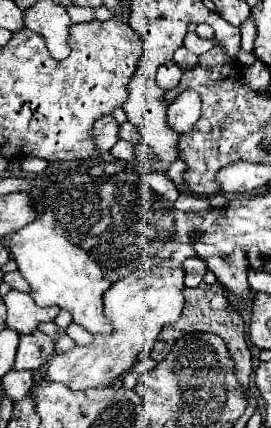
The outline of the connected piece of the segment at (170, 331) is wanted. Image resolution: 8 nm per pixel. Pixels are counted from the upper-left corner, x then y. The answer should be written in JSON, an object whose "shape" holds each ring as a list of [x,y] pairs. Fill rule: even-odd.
{"shape":[[[202,282],[198,288],[184,288],[184,298],[186,298],[186,304],[184,304],[184,310],[182,310],[182,316],[178,322],[166,326],[160,334],[160,340],[156,342],[154,350],[150,352],[150,356],[156,360],[156,362],[162,362],[162,358],[166,358],[166,354],[170,354],[174,342],[190,332],[210,332],[210,334],[218,334],[224,342],[226,342],[226,348],[228,348],[228,354],[230,358],[234,360],[234,374],[242,386],[242,390],[248,390],[248,378],[250,378],[250,372],[252,372],[252,354],[246,346],[246,332],[244,332],[244,318],[242,314],[236,312],[236,308],[230,304],[228,300],[228,294],[226,290],[220,286],[220,284],[206,284]]]}

